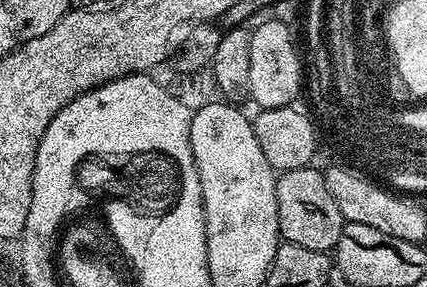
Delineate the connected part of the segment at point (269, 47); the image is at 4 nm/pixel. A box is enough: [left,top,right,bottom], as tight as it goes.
[249,17,303,108]

